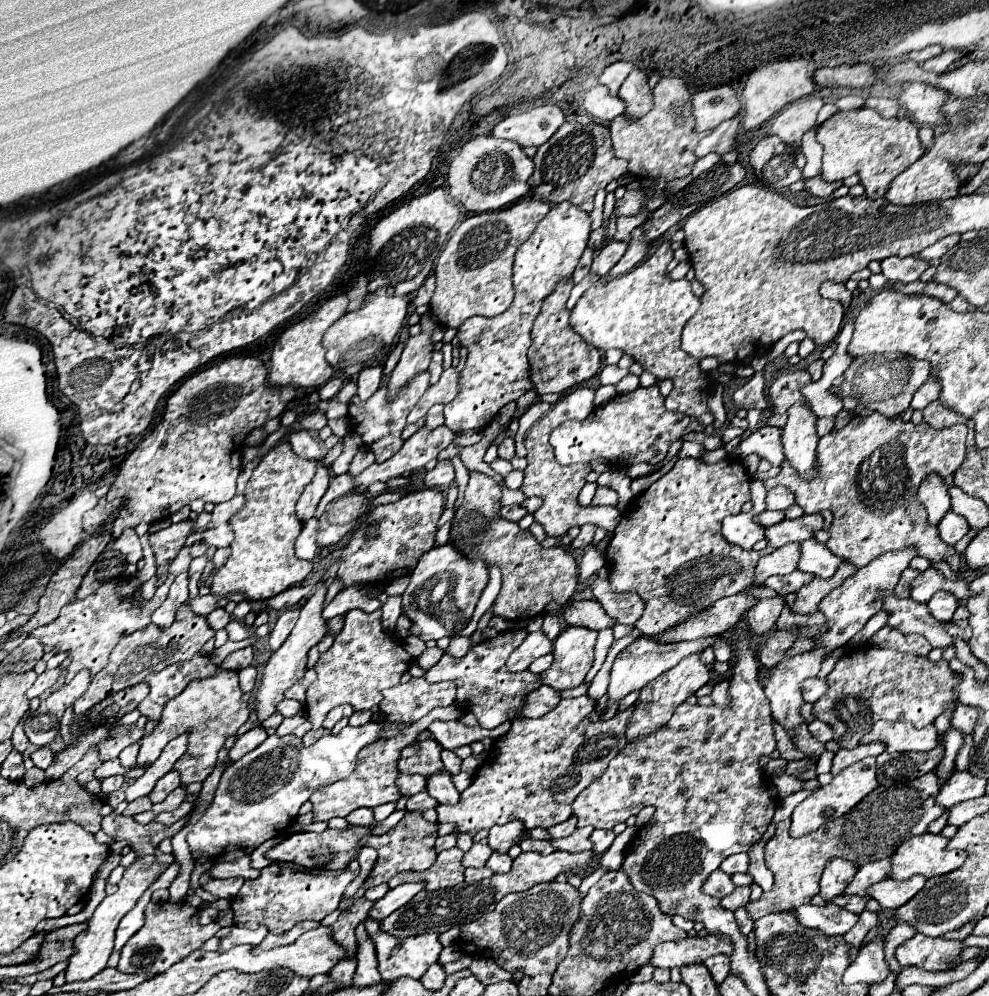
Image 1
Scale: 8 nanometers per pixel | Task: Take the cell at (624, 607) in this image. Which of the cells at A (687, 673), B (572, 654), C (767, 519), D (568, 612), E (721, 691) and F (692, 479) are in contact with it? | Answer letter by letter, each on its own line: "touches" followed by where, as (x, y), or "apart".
A: apart
B: apart
C: apart
D: touches (604, 610)
E: apart
F: touches (630, 591)

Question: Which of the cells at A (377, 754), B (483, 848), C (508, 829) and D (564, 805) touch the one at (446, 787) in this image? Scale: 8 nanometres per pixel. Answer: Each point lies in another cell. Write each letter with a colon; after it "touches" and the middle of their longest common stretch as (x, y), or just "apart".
A: apart
B: apart
C: apart
D: touches (453, 803)

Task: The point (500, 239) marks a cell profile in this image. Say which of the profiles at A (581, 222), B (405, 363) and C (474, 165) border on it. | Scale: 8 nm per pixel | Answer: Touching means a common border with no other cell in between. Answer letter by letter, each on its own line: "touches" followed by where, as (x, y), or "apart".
A: touches (511, 277)
B: touches (435, 316)
C: touches (500, 208)

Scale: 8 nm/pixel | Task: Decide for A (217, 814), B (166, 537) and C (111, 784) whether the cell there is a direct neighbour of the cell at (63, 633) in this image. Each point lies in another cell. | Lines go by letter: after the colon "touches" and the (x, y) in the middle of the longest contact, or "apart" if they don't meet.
A: apart
B: touches (168, 566)
C: apart

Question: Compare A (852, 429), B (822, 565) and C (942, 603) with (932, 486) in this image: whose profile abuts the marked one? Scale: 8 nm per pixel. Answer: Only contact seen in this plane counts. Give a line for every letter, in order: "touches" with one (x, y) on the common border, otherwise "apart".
A: touches (921, 501)
B: apart
C: apart

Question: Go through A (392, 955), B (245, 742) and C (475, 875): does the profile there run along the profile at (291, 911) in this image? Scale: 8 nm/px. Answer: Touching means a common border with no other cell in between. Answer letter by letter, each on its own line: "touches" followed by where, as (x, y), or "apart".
A: apart
B: apart
C: apart

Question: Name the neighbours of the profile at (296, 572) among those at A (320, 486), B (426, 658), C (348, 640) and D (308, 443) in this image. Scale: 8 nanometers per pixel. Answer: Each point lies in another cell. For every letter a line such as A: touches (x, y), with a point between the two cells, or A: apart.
A: touches (300, 496)
B: apart
C: apart
D: touches (298, 454)

